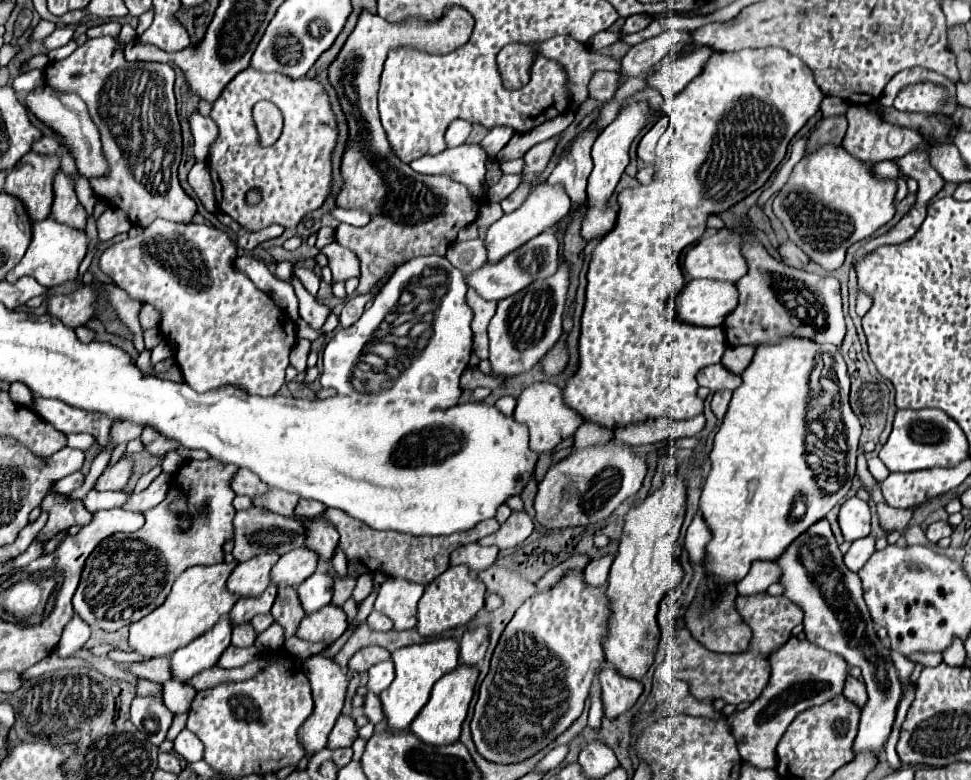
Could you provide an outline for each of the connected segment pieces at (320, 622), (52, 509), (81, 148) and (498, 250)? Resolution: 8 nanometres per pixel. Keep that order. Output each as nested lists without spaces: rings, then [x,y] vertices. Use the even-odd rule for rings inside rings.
[[[327,604],[315,614],[309,614],[301,620],[297,638],[307,640],[307,642],[323,642],[323,644],[333,644],[345,630],[347,630],[347,620],[345,612],[333,604]]]
[[[55,484],[45,494],[45,498],[41,502],[41,510],[49,514],[49,520],[47,520],[45,528],[37,534],[39,540],[49,540],[59,530],[67,530],[73,524],[85,526],[91,520],[91,514],[83,506],[83,502],[77,500],[77,498],[75,500],[67,500],[65,494],[55,492]]]
[[[39,86],[35,90],[31,90],[25,96],[25,104],[29,106],[29,110],[41,120],[45,122],[49,128],[53,128],[57,134],[61,134],[65,138],[65,144],[69,146],[71,154],[77,160],[77,168],[79,172],[89,178],[89,176],[103,176],[107,174],[107,164],[105,158],[101,154],[101,142],[99,142],[99,132],[97,128],[91,124],[89,112],[85,108],[85,102],[77,100],[77,96],[71,94],[61,94],[61,92],[53,92],[47,86]]]
[[[547,184],[537,186],[515,212],[503,214],[497,222],[493,222],[487,228],[487,234],[485,234],[487,262],[491,262],[491,264],[499,262],[509,252],[513,252],[519,246],[523,246],[527,240],[531,240],[537,234],[541,234],[543,230],[551,228],[553,224],[557,224],[569,212],[569,208],[571,208],[571,198],[565,194],[565,190],[561,186],[547,186]]]

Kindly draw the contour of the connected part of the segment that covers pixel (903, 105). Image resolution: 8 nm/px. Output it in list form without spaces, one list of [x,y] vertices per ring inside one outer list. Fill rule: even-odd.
[[[919,82],[919,84],[909,84],[905,86],[893,106],[901,112],[925,112],[925,114],[937,114],[939,108],[945,104],[947,92],[941,84],[931,84],[931,82]]]

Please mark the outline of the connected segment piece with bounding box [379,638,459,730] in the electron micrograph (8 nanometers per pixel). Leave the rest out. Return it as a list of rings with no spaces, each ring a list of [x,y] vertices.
[[[441,638],[425,644],[413,644],[413,646],[403,646],[391,654],[393,664],[395,664],[395,678],[385,688],[379,698],[383,704],[383,714],[389,730],[405,730],[413,718],[419,714],[419,710],[427,704],[429,694],[433,684],[445,676],[447,672],[453,672],[459,666],[457,660],[457,642],[453,638]]]

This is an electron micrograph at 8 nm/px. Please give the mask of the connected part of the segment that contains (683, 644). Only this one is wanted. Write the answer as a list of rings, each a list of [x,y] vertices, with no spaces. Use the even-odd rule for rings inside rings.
[[[767,592],[753,596],[737,596],[735,608],[753,632],[749,648],[741,654],[717,654],[707,650],[693,638],[691,630],[685,626],[683,616],[675,618],[671,640],[674,650],[670,650],[668,656],[671,657],[671,662],[677,663],[677,678],[687,682],[691,694],[699,700],[723,698],[727,704],[733,706],[757,700],[757,696],[761,694],[771,676],[769,654],[779,650],[791,638],[791,630],[797,626],[797,622],[803,622],[803,612],[797,604],[785,600],[785,596],[769,596]]]

